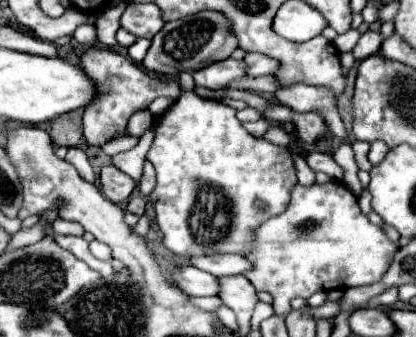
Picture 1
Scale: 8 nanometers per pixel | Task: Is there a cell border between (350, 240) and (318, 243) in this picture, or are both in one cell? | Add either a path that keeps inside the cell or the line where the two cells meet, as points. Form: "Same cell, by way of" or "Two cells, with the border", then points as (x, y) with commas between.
Same cell, by way of (349, 241)

